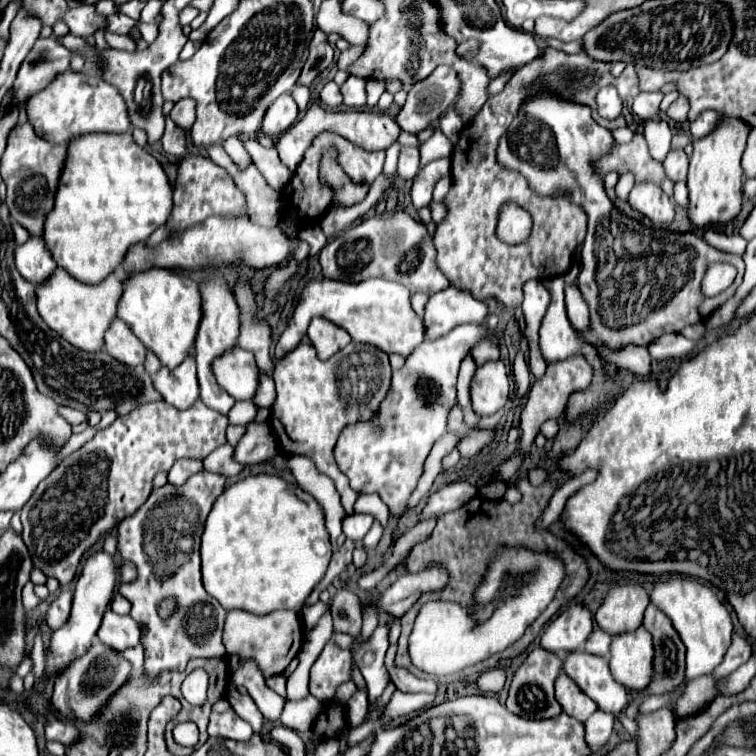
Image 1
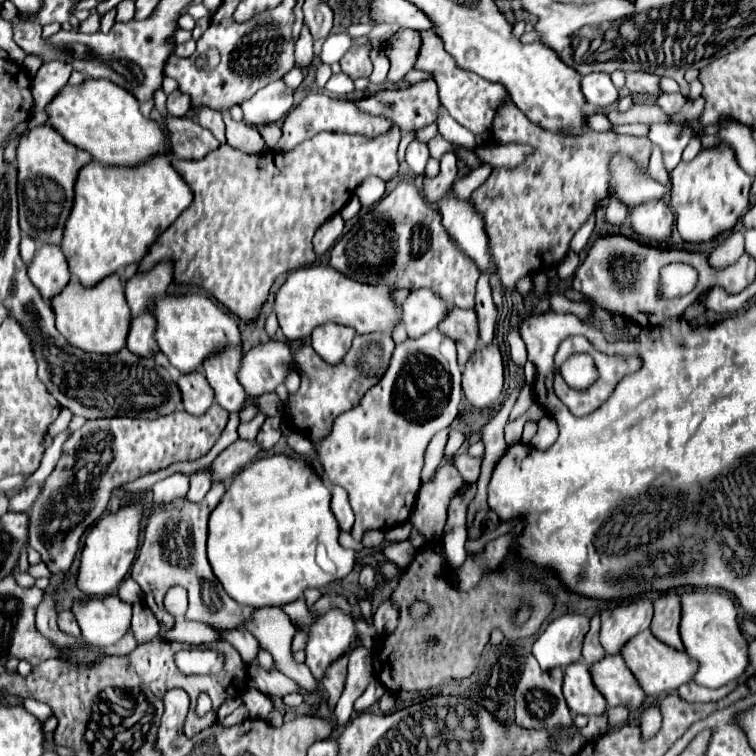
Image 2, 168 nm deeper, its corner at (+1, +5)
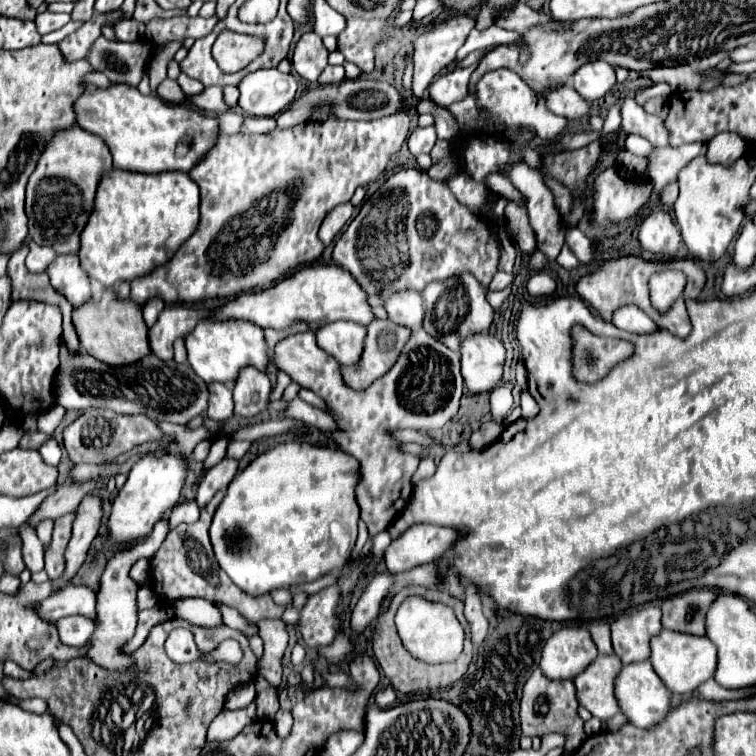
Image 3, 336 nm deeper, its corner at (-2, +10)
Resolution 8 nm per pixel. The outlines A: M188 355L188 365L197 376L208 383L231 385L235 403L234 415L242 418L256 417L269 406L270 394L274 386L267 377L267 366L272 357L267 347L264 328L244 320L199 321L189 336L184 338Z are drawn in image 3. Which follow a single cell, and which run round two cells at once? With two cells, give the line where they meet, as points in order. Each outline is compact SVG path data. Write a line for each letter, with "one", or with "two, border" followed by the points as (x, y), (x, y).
A: two, border (264, 373), (255, 367), (248, 366), (238, 375), (231, 386)

